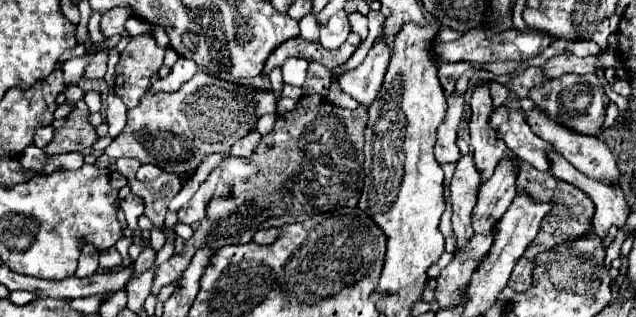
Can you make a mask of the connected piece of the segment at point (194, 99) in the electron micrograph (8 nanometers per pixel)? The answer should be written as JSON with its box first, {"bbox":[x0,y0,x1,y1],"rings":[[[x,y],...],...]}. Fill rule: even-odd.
{"bbox":[105,71,277,173],"rings":[[[197,71],[177,93],[145,93],[141,103],[127,111],[125,129],[105,153],[109,157],[133,157],[141,163],[153,163],[167,173],[175,173],[177,161],[193,163],[195,169],[203,157],[215,151],[229,151],[237,139],[255,129],[261,115],[275,113],[275,107],[277,97],[271,91],[245,89]]]}

